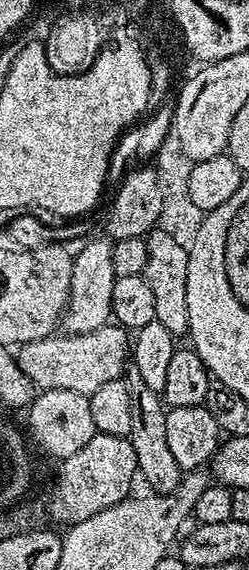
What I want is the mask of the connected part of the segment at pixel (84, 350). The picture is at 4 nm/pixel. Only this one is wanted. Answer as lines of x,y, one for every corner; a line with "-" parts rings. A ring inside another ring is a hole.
108,324
97,328
93,332
84,334
64,333
63,338
52,336
42,338
36,342
26,342
18,347
17,361
19,367
25,372
25,376
31,381
32,387
40,391
45,390
68,390
69,392
81,392
90,395
97,392
97,388
102,388
109,384
109,380
123,378
129,366
129,334
124,327
118,324

